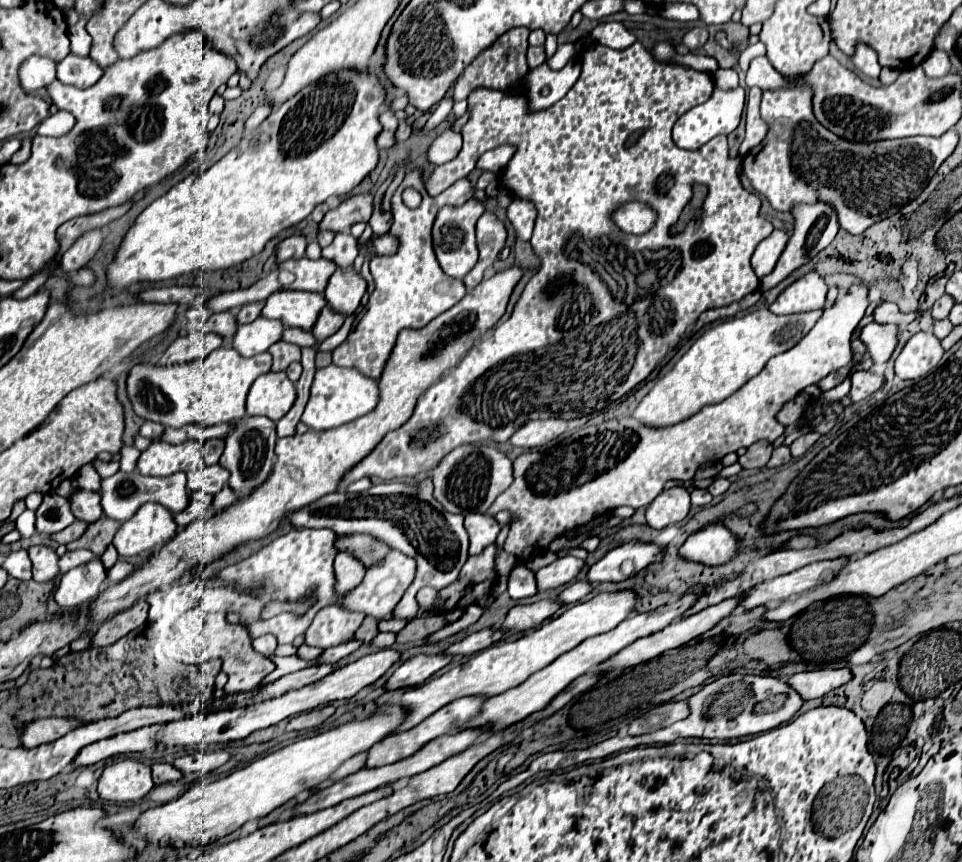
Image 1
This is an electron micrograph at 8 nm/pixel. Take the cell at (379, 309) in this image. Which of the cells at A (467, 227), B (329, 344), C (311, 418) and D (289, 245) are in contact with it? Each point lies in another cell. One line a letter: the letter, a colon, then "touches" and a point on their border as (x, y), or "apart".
A: touches (432, 241)
B: touches (340, 343)
C: touches (355, 369)
D: apart

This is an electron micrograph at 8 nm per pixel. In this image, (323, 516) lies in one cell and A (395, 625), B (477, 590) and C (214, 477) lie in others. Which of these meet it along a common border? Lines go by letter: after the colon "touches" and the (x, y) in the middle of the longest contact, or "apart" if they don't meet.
A: touches (401, 618)
B: touches (458, 576)
C: apart

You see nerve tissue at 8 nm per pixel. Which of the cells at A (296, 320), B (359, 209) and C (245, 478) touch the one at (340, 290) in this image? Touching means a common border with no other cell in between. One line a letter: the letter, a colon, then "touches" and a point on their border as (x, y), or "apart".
A: touches (325, 298)
B: apart
C: apart

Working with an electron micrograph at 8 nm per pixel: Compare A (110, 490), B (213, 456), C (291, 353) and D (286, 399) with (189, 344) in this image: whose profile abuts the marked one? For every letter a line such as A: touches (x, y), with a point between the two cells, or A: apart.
A: apart
B: apart
C: apart
D: apart

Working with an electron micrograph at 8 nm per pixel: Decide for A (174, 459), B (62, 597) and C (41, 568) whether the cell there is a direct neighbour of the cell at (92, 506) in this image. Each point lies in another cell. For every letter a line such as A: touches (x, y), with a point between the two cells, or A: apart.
A: apart
B: apart
C: apart

